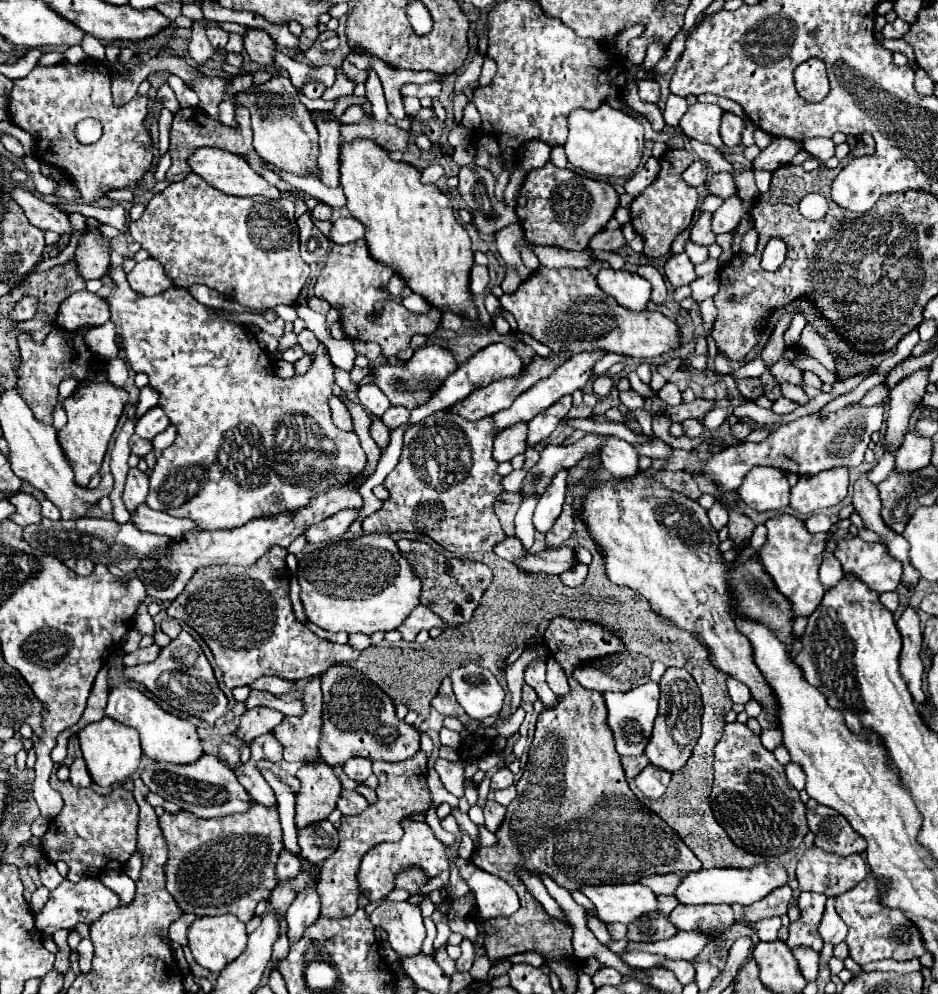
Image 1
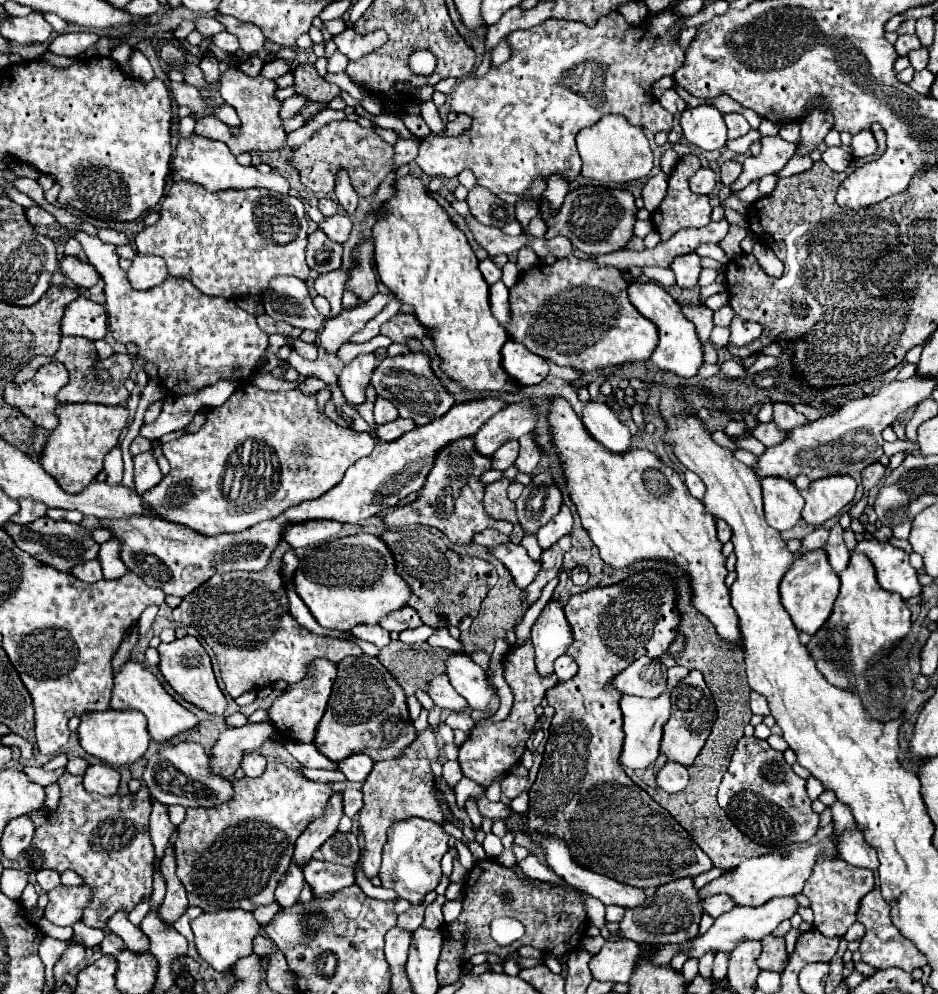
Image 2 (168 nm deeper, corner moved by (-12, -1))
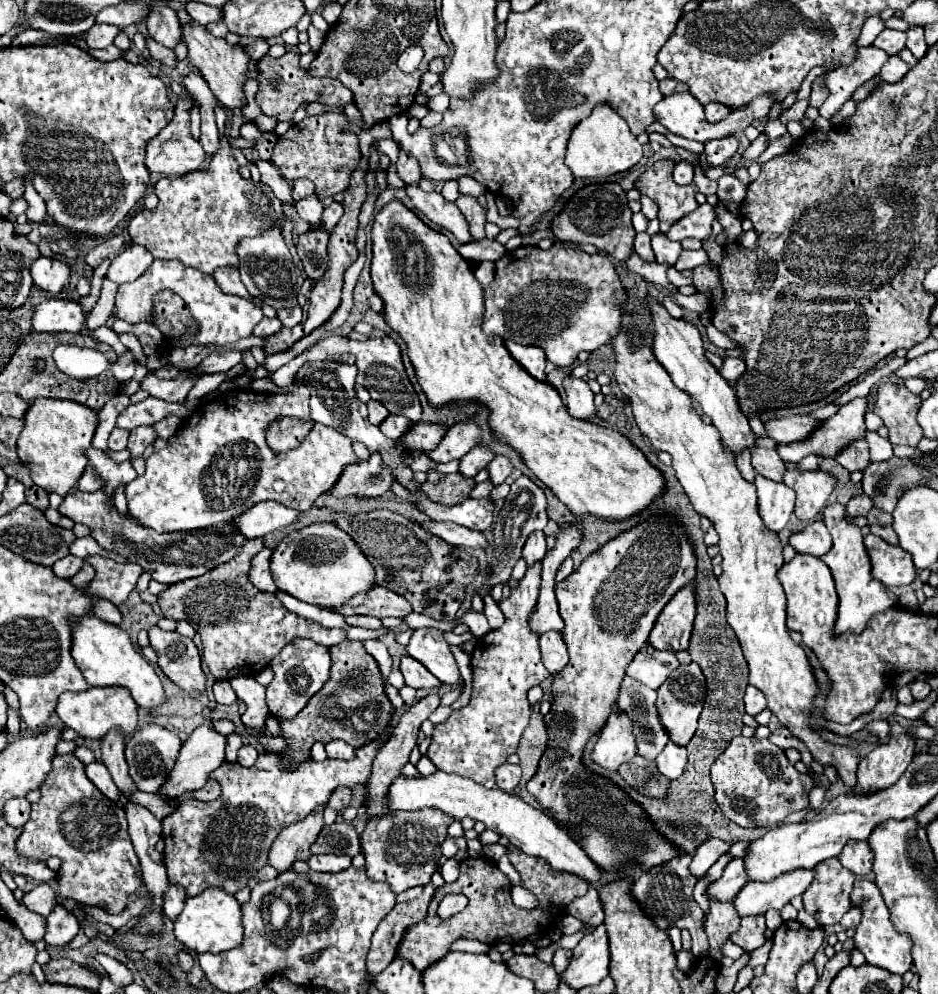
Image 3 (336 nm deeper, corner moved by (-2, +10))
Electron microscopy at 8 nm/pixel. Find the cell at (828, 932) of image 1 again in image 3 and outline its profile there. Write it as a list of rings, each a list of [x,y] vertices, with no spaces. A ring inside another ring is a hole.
[[[853,907],[853,909],[849,909],[849,911],[843,915],[841,925],[843,925],[845,929],[849,929],[849,927],[857,927],[857,925],[859,925],[859,921],[861,921],[861,909]]]

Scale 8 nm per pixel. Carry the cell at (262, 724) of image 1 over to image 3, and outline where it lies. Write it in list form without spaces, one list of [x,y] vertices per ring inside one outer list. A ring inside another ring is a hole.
[[[201,725],[197,727],[189,739],[181,745],[181,753],[177,755],[173,773],[169,773],[165,785],[161,785],[161,799],[177,799],[187,791],[197,791],[201,787],[205,787],[209,773],[215,771],[221,763],[225,761],[225,735],[219,735],[217,731],[213,731],[209,725]]]

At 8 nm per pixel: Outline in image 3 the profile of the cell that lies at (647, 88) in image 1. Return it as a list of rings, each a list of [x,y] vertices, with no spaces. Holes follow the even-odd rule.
[[[667,77],[663,81],[659,81],[659,89],[663,95],[673,95],[673,93],[681,93],[681,91],[689,91],[689,85],[685,85],[683,81],[673,81],[673,77]]]

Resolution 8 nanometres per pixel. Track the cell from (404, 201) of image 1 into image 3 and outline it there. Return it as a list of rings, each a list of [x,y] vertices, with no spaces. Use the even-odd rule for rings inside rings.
[[[391,201],[389,205],[385,205],[377,215],[375,215],[375,221],[373,221],[373,231],[371,231],[371,241],[373,241],[373,263],[371,263],[371,277],[373,277],[373,287],[375,287],[375,293],[383,299],[383,317],[385,317],[385,323],[397,333],[401,335],[401,339],[405,341],[407,345],[407,355],[413,363],[413,369],[415,369],[415,377],[417,377],[417,383],[421,385],[421,391],[425,393],[427,401],[431,407],[439,409],[439,407],[445,407],[449,403],[477,403],[477,405],[483,405],[487,411],[489,411],[489,427],[493,431],[493,435],[509,445],[511,449],[515,449],[519,455],[521,455],[521,461],[533,471],[533,475],[537,479],[541,479],[553,493],[555,497],[565,503],[575,515],[597,515],[597,517],[603,517],[603,519],[627,519],[635,513],[641,513],[643,509],[647,509],[655,497],[659,497],[663,493],[663,487],[665,487],[665,479],[663,475],[645,459],[645,455],[625,437],[621,435],[619,431],[611,429],[611,427],[601,427],[597,423],[591,423],[591,421],[577,421],[575,417],[569,417],[559,393],[555,391],[553,385],[549,383],[543,383],[543,381],[537,381],[535,377],[529,377],[529,373],[525,373],[525,369],[521,369],[521,365],[517,365],[517,361],[513,361],[513,357],[509,357],[509,351],[505,349],[505,341],[501,337],[495,337],[495,335],[485,335],[481,331],[481,323],[483,323],[483,287],[481,283],[473,277],[473,267],[469,261],[465,261],[457,249],[449,243],[449,239],[443,235],[443,233],[437,233],[433,231],[431,227],[427,227],[413,211],[409,211],[405,205],[401,205],[399,201]]]

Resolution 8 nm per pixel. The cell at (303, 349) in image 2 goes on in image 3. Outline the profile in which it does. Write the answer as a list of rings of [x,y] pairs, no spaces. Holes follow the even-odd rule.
[[[263,317],[261,323],[257,323],[257,327],[253,329],[253,335],[257,337],[269,337],[269,335],[277,333],[279,329],[281,329],[279,319],[267,319],[267,317]]]

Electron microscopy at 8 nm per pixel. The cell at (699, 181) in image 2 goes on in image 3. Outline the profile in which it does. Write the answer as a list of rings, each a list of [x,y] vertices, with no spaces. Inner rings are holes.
[[[679,161],[673,169],[673,179],[677,185],[691,185],[693,183],[693,163],[689,161]]]

